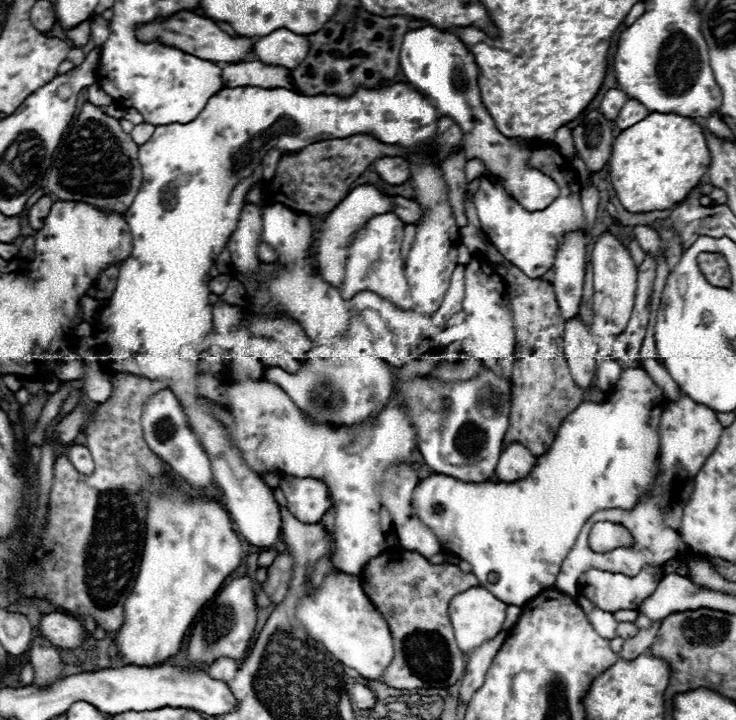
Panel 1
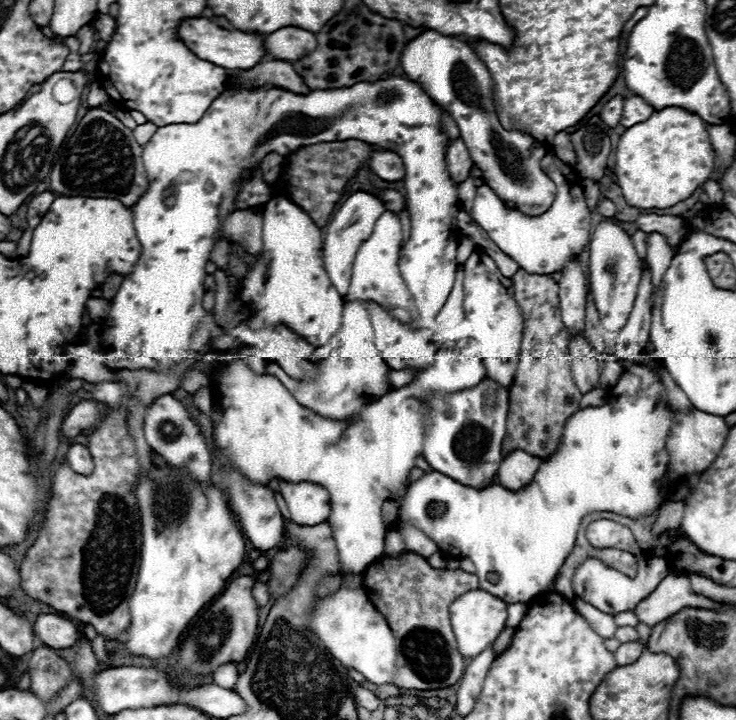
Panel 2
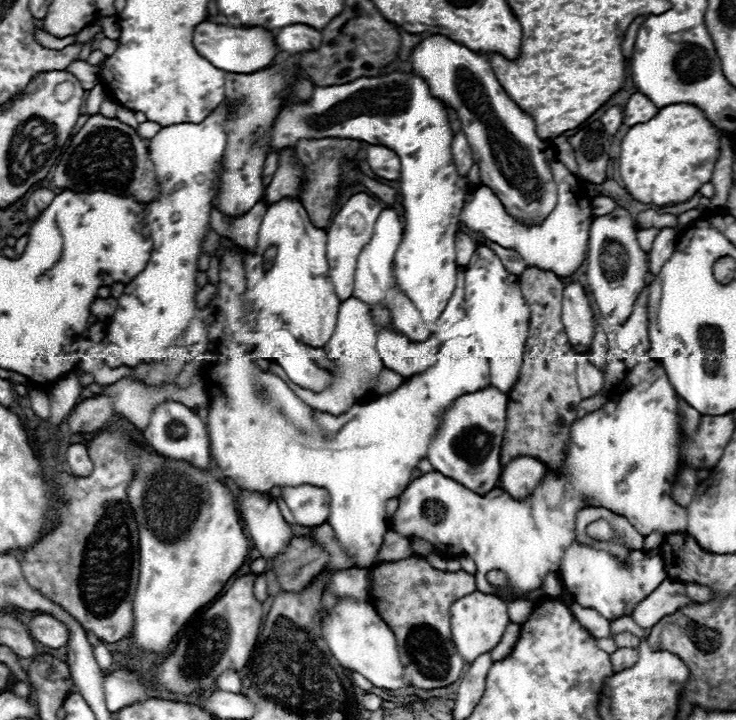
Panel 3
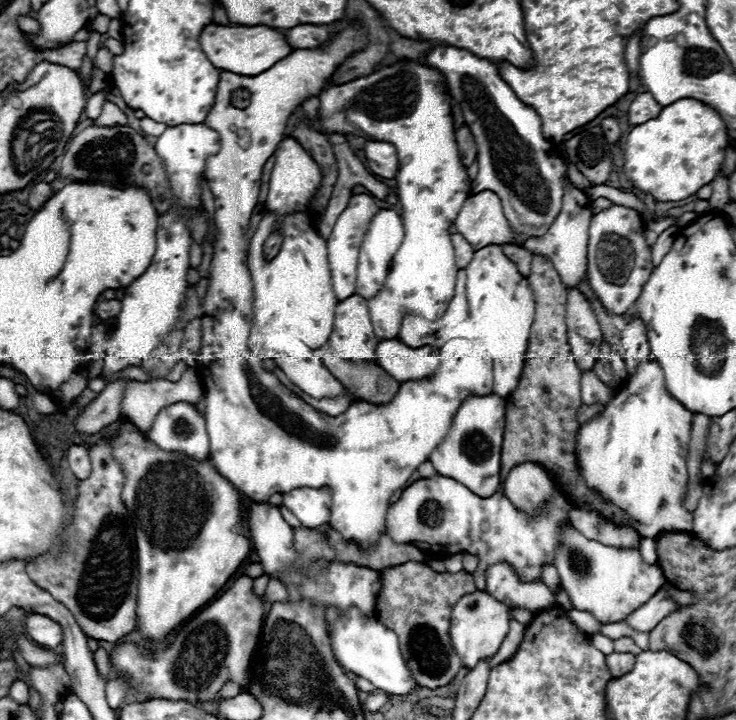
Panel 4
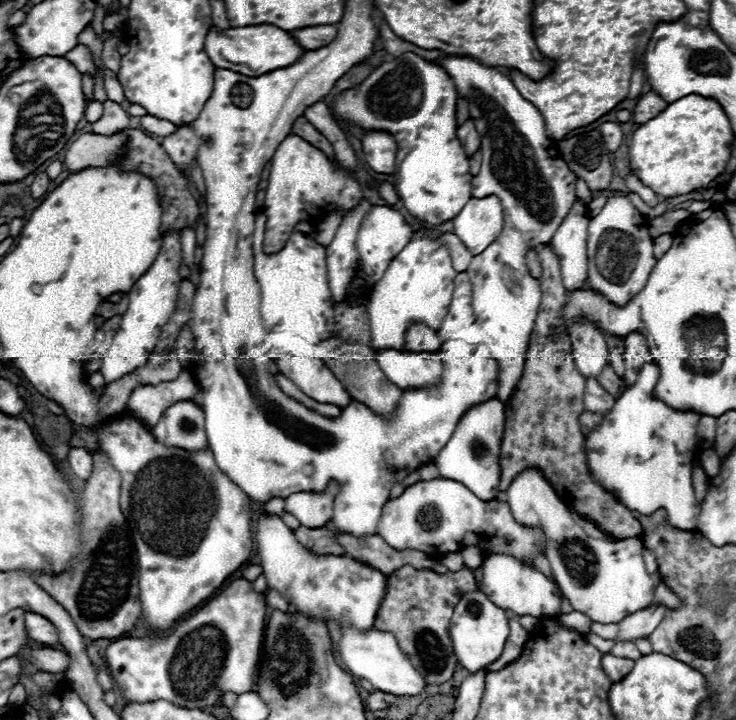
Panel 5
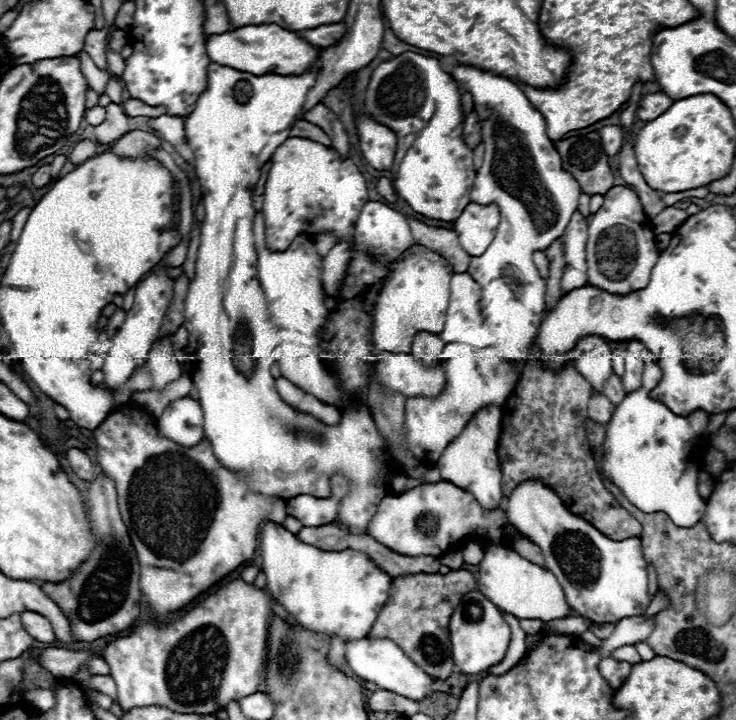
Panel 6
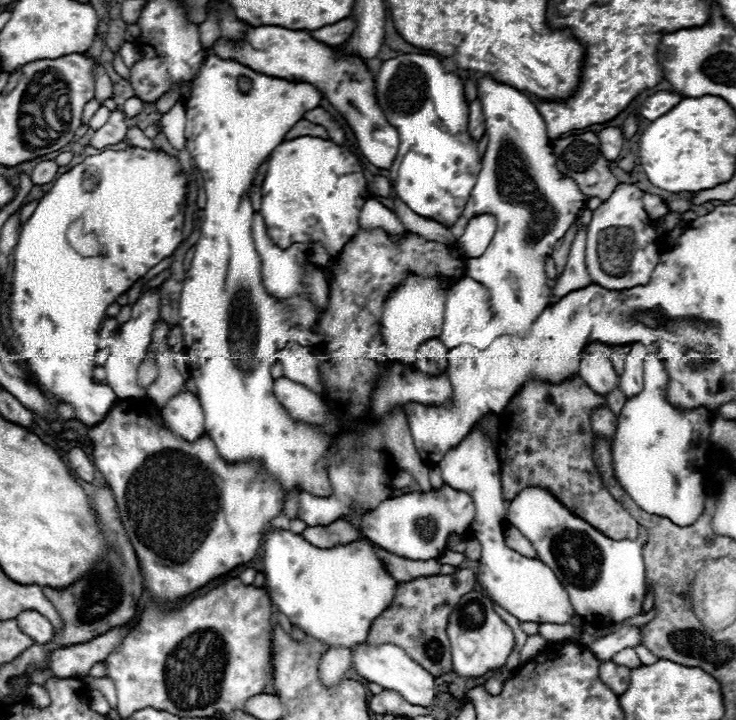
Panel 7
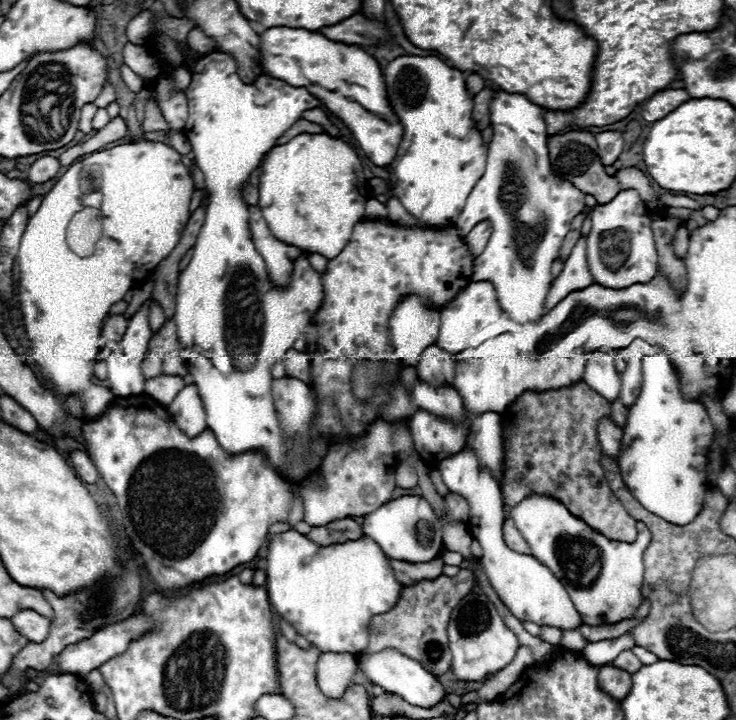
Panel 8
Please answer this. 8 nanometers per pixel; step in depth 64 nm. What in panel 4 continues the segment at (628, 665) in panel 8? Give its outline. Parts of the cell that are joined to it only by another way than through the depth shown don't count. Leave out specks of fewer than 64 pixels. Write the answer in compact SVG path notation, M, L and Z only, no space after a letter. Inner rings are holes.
M622 636L622 638L614 640L614 650L616 652L632 652L632 654L640 652L640 648L636 646L636 642L632 638L628 638L628 636Z

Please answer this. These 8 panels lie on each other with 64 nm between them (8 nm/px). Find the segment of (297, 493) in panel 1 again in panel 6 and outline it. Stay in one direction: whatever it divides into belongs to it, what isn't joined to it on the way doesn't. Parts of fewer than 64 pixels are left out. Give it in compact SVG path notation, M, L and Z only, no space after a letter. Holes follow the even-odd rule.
M332 476L332 496L316 498L310 494L298 494L286 500L286 512L298 518L304 526L324 526L336 520L338 502L346 494L348 482L342 476Z

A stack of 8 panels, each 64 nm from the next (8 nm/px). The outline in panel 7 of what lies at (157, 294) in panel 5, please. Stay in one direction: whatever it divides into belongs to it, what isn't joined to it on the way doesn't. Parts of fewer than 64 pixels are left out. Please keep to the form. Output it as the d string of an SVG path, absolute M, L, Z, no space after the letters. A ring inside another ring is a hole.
M160 288L142 292L140 298L136 300L136 304L132 306L132 318L128 322L124 322L120 332L114 336L114 344L110 348L108 360L104 362L104 370L106 370L106 384L114 390L114 394L118 398L140 398L140 396L146 394L136 384L136 370L138 370L138 364L148 354L148 346L152 342L152 330L154 330L154 324L160 318L158 306L160 306Z

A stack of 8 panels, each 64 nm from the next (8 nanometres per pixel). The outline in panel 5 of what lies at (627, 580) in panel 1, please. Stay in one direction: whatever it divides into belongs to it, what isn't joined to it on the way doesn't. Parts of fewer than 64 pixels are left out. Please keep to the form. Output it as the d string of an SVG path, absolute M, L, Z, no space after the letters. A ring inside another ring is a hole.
M526 468L516 474L506 490L506 500L520 524L544 528L548 538L546 558L554 570L554 580L574 610L590 616L594 622L610 624L620 622L628 614L638 612L652 602L658 584L662 584L662 578L658 572L648 574L642 560L640 538L626 538L620 542L590 538L570 518L568 508L560 502L544 474L534 468Z

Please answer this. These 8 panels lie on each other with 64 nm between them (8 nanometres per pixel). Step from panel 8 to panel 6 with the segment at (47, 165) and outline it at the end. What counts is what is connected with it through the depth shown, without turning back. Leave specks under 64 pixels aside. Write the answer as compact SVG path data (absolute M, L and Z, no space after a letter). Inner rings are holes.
M42 166L42 168L38 168L38 172L32 176L32 184L34 184L34 188L44 188L44 186L50 184L50 180L52 180L52 176L50 176L50 166Z

